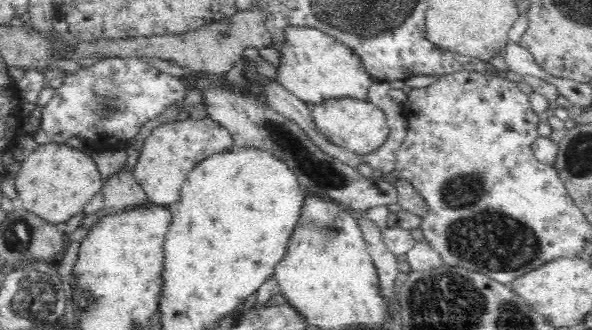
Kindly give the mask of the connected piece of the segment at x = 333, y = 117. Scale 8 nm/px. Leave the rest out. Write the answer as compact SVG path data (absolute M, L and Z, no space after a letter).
M343 99L342 101L326 102L324 105L312 106L311 116L318 134L332 146L338 147L338 150L350 151L362 156L375 151L377 147L385 143L389 135L384 113L369 101L358 102Z

